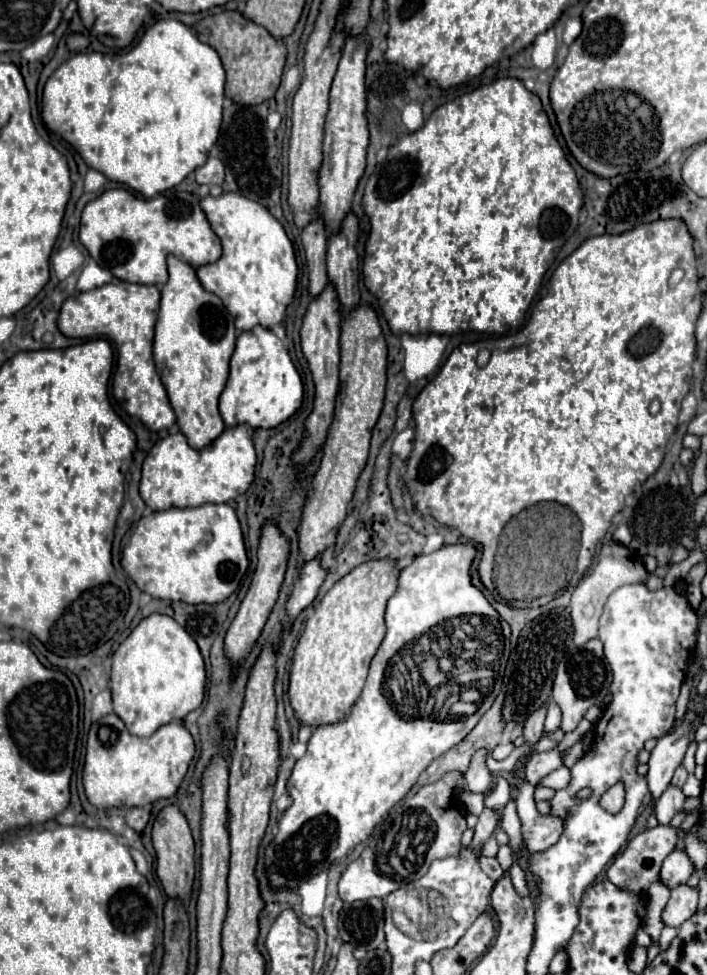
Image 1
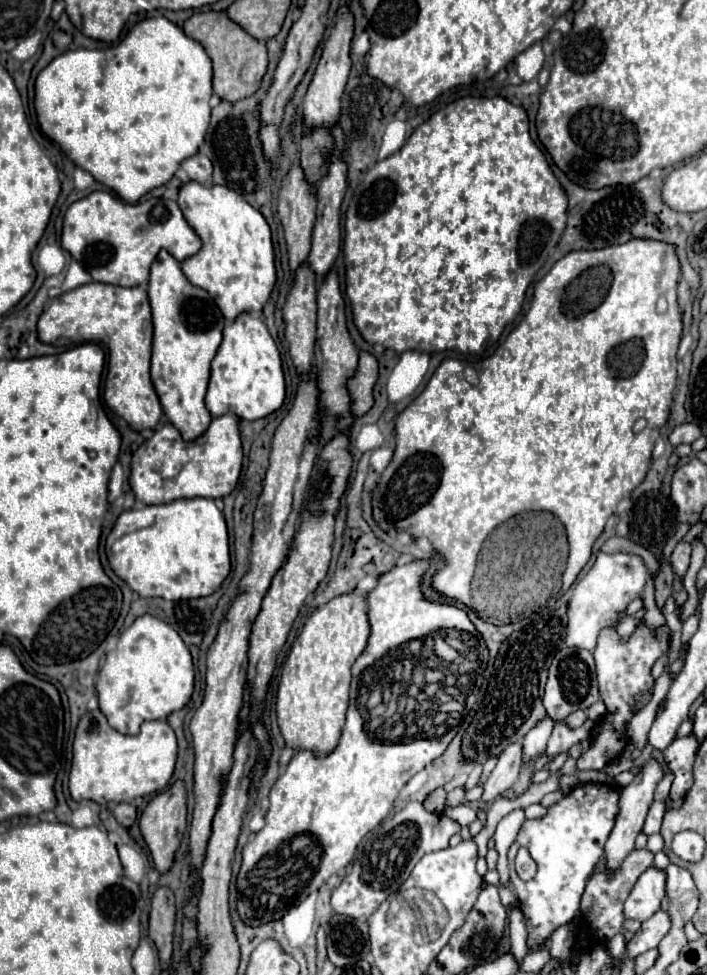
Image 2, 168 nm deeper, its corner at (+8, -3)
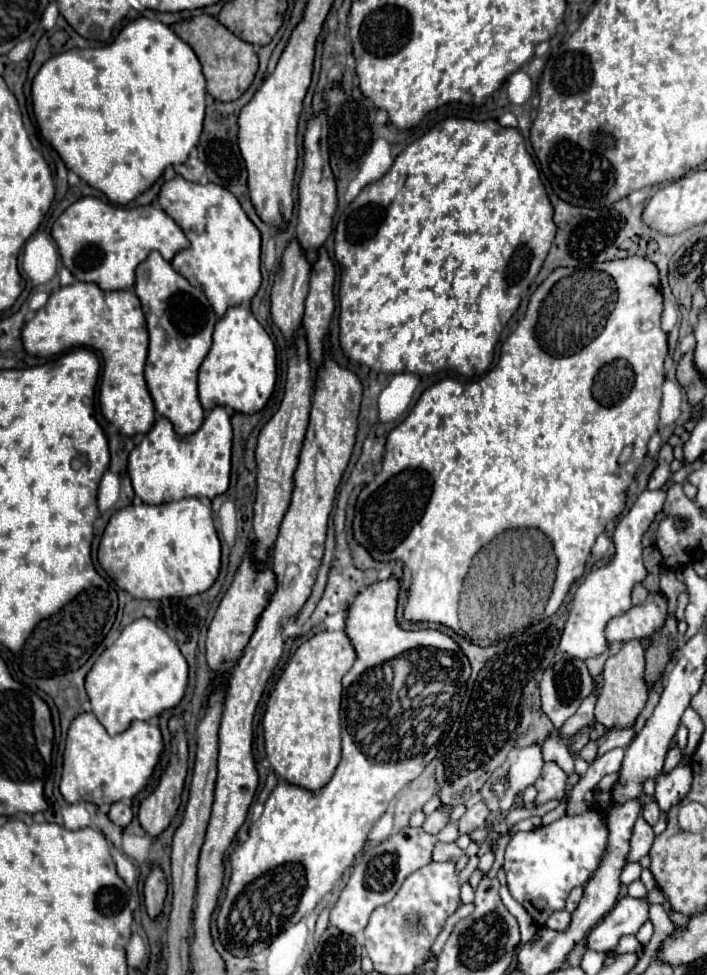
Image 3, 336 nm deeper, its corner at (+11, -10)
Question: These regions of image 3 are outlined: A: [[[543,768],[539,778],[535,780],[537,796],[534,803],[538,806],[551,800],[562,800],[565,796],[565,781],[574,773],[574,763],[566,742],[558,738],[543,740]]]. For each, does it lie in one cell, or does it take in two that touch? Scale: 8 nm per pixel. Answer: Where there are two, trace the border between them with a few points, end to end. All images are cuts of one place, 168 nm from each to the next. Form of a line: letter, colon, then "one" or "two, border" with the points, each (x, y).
A: two, border (544, 761), (553, 760), (568, 775)

